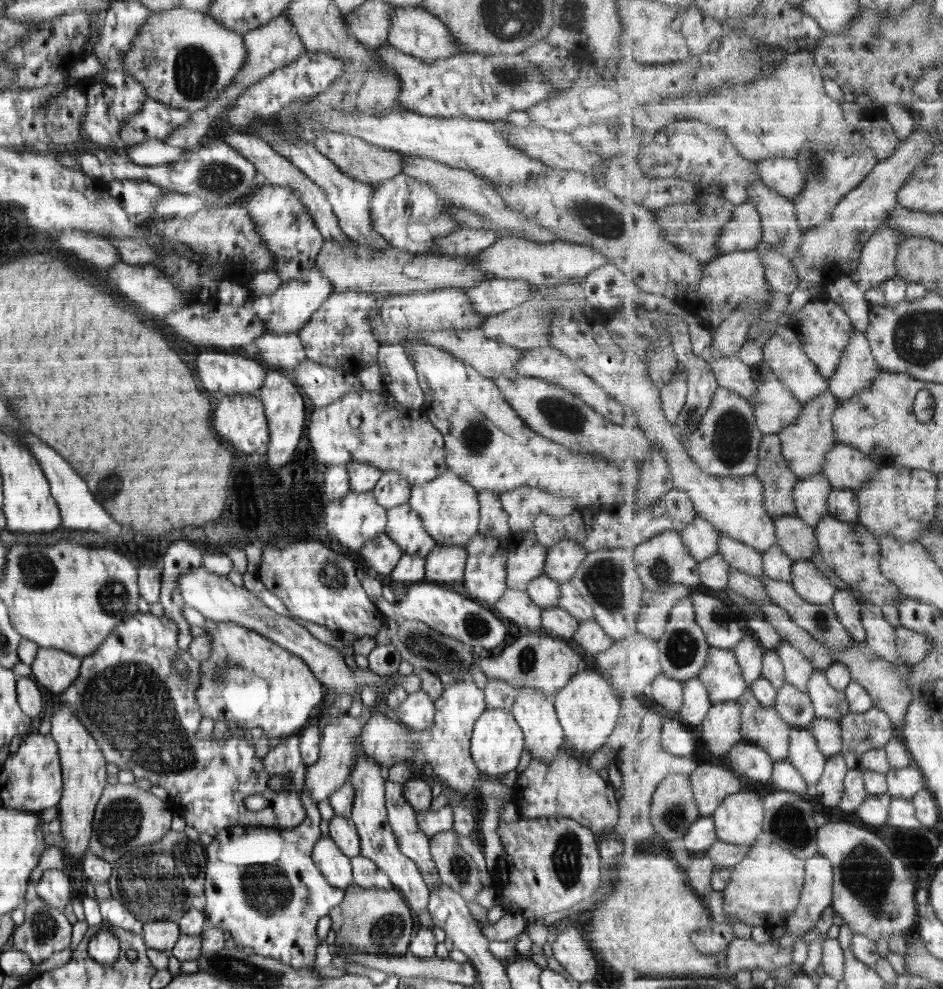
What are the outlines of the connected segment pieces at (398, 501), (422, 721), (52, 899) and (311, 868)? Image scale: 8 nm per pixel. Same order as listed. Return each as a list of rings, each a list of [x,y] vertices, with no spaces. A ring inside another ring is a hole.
[[[384,472],[372,491],[377,503],[388,511],[408,503],[411,488],[412,485],[406,480],[406,477],[394,472]]]
[[[420,689],[410,693],[400,703],[397,715],[404,724],[414,729],[430,728],[435,719],[435,701]]]
[[[47,868],[35,886],[39,896],[48,906],[64,909],[70,902],[70,880],[63,870]]]
[[[305,787],[299,794],[306,809],[306,818],[296,827],[229,826],[213,837],[207,846],[207,865],[204,873],[206,909],[208,919],[216,928],[235,940],[240,948],[252,949],[260,956],[281,961],[292,968],[315,967],[321,942],[316,935],[316,923],[322,916],[339,905],[345,897],[345,889],[330,886],[311,857],[313,846],[321,837],[320,813],[310,791]]]

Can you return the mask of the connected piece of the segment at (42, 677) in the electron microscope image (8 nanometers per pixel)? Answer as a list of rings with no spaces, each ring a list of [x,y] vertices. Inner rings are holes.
[[[39,648],[32,667],[32,677],[54,694],[62,694],[78,678],[81,659],[62,650]]]

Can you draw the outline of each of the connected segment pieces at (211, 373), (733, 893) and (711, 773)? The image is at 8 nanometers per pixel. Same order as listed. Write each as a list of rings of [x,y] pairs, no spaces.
[[[226,351],[204,352],[196,362],[198,380],[208,392],[256,395],[265,381],[266,369],[260,360]]]
[[[757,842],[749,855],[740,864],[732,868],[734,876],[730,886],[726,888],[725,911],[729,916],[738,918],[751,926],[765,926],[774,930],[776,925],[792,918],[800,908],[803,901],[803,892],[807,883],[807,859],[800,858],[795,852],[778,843]]]
[[[704,764],[693,772],[693,783],[704,816],[714,816],[724,801],[742,792],[744,782],[734,768]]]

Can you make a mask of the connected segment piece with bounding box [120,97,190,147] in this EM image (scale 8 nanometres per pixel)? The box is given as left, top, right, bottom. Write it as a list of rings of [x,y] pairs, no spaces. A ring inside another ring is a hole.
[[[148,97],[142,109],[121,124],[121,139],[130,147],[146,140],[165,142],[173,130],[184,126],[189,122],[188,112],[184,109],[173,108],[164,105]]]

